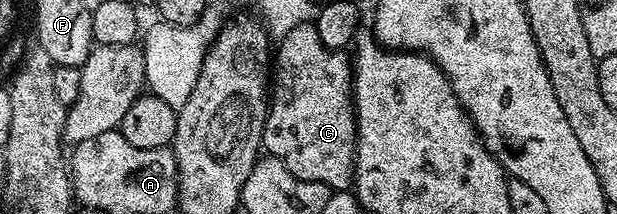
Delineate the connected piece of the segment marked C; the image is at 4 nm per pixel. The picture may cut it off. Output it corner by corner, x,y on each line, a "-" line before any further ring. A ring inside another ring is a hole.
313,22
291,28
276,43
261,144
266,155
283,160
299,180
327,184
333,192
345,192
354,185
357,115
353,108
353,64
345,50
332,50
319,40

